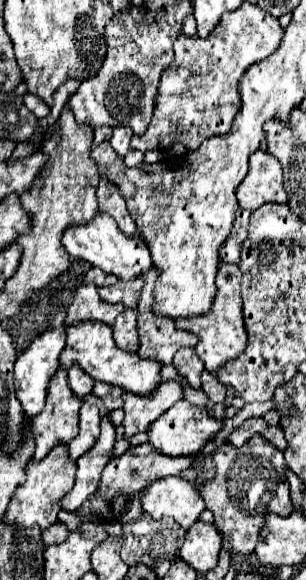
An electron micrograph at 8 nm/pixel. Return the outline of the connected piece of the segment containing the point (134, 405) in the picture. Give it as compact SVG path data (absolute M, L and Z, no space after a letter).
M168 380L160 384L150 396L124 394L124 438L130 438L138 432L146 432L148 426L164 414L170 406L174 406L182 398L182 386L176 380Z

